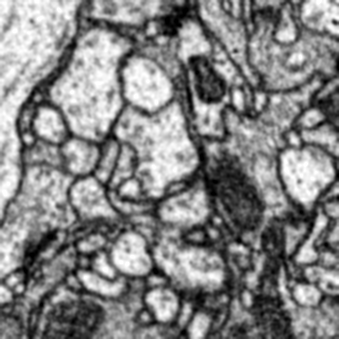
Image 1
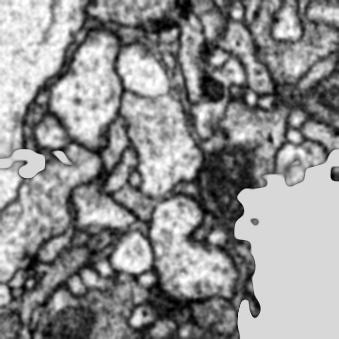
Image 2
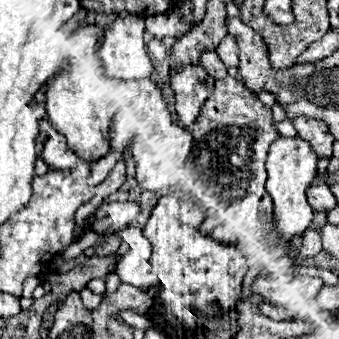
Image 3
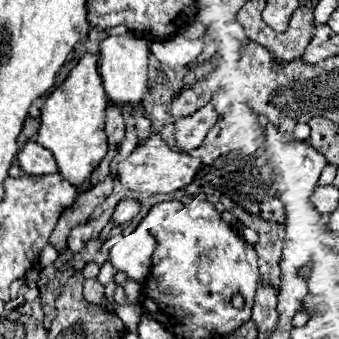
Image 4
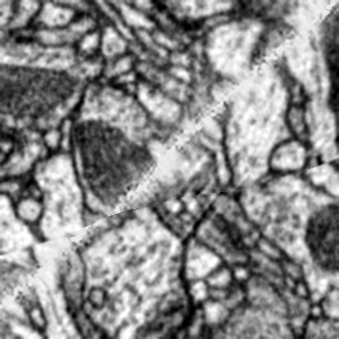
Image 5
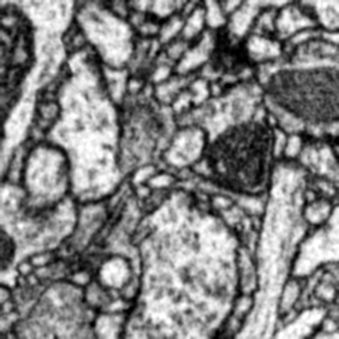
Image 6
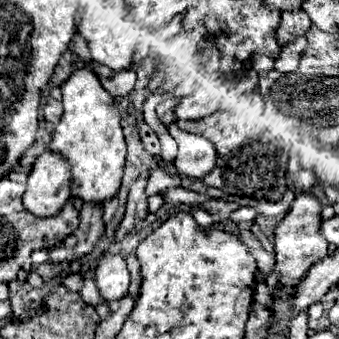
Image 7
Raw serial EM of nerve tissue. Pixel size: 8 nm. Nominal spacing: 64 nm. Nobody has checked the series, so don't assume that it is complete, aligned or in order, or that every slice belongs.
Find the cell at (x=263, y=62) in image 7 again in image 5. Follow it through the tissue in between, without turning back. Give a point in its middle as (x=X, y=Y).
(x=87, y=44)

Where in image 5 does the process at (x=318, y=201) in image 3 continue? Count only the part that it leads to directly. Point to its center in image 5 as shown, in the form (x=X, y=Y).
(x=27, y=209)

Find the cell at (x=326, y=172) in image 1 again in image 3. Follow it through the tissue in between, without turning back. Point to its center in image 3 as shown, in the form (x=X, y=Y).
(x=291, y=165)

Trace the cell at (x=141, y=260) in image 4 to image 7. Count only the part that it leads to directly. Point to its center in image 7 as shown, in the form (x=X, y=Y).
(x=112, y=278)

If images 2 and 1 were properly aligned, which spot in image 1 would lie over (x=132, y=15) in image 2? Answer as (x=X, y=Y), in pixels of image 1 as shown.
(x=127, y=17)

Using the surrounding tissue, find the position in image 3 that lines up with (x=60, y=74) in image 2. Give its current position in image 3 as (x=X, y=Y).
(x=59, y=72)

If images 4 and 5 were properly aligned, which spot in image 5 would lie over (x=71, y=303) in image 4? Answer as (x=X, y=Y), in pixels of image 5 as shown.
(x=265, y=310)

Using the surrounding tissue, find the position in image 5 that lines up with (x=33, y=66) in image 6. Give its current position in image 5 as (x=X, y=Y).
(x=315, y=58)

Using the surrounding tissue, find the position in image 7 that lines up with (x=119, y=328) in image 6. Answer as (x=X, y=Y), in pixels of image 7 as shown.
(x=120, y=332)

